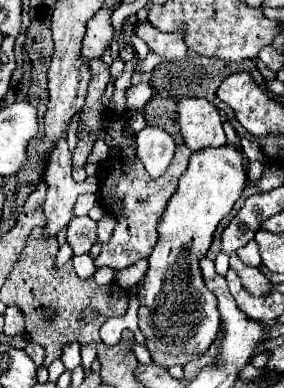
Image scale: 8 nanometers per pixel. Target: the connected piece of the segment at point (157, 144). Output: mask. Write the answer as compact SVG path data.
M144 127L136 135L138 157L152 177L160 177L174 157L174 139L160 127Z

